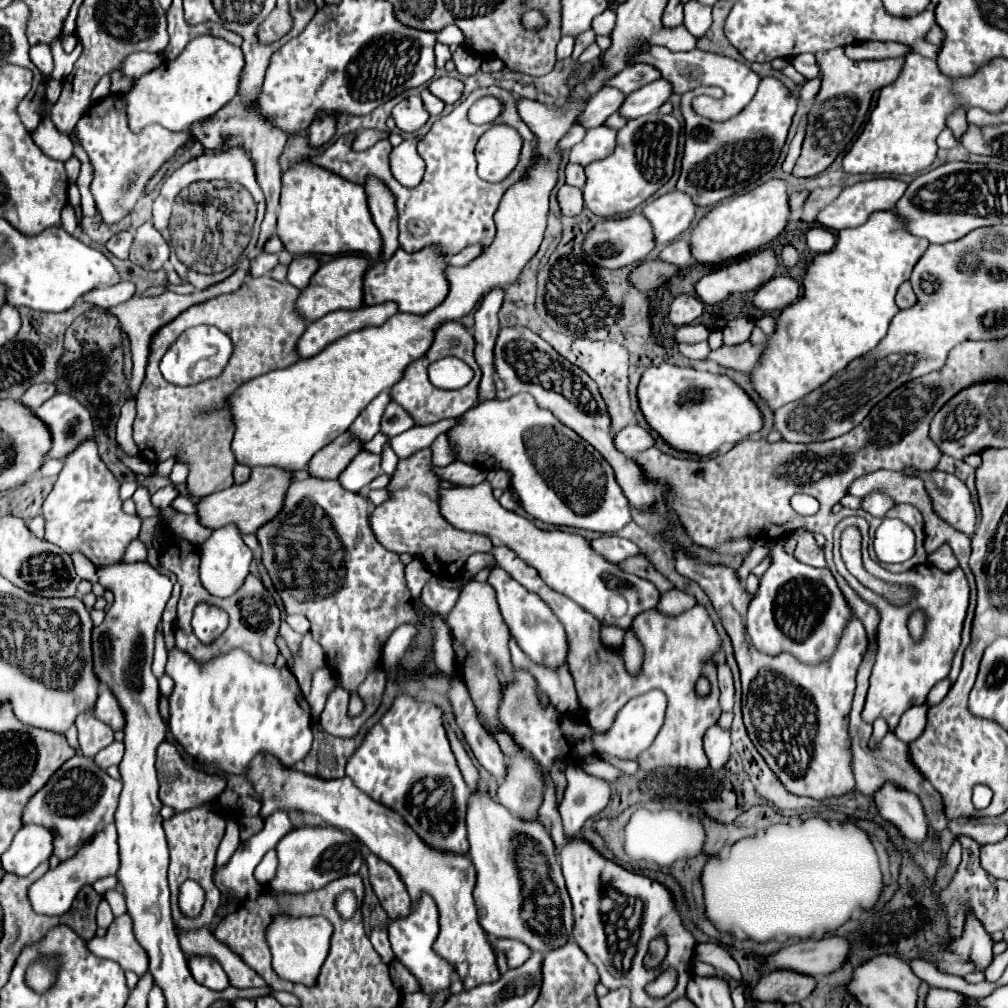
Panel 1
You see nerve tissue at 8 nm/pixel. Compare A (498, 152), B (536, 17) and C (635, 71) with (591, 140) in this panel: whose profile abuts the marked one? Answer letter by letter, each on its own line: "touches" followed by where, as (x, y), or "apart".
A: apart
B: apart
C: apart

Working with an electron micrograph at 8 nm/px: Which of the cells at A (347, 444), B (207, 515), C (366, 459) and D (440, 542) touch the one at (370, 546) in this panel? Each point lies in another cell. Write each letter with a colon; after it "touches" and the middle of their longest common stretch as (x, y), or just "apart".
A: touches (323, 479)
B: touches (281, 508)
C: touches (346, 489)
D: touches (375, 536)

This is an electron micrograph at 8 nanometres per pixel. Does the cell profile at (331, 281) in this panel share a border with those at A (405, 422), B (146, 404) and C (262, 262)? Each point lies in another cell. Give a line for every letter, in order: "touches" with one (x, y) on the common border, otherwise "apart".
A: apart
B: touches (298, 311)
C: apart

